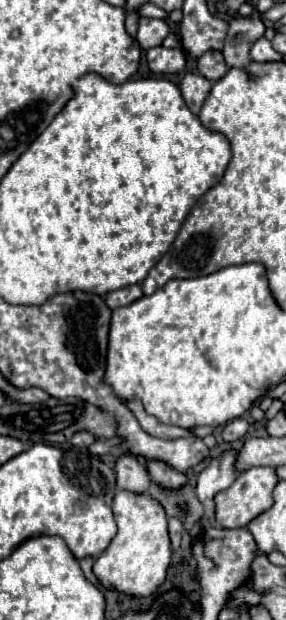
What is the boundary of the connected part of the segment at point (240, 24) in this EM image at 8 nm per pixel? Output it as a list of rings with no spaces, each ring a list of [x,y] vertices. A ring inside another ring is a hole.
[[[237,17],[231,21],[231,27],[227,31],[223,57],[227,67],[245,67],[251,63],[251,47],[253,43],[263,37],[265,25],[259,17]]]

